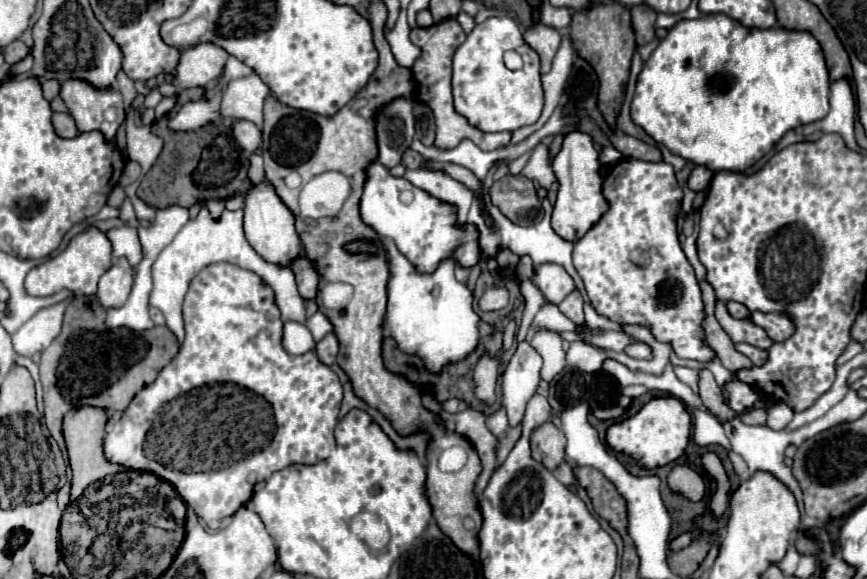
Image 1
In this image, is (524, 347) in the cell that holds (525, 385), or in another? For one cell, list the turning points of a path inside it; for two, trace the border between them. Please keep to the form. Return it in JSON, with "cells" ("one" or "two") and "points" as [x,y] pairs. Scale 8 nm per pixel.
{"cells":"one","points":[[529,366]]}

